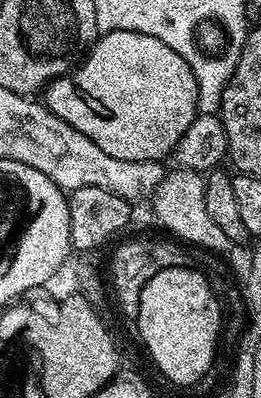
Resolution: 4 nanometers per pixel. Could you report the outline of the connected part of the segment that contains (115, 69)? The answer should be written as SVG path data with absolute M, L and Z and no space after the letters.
M106 31L88 48L88 54L75 69L48 84L42 99L62 121L74 125L78 133L86 133L110 157L118 157L118 161L155 163L175 152L182 133L196 120L199 88L200 82L188 62L174 53L170 45L162 45L158 37L137 31Z

